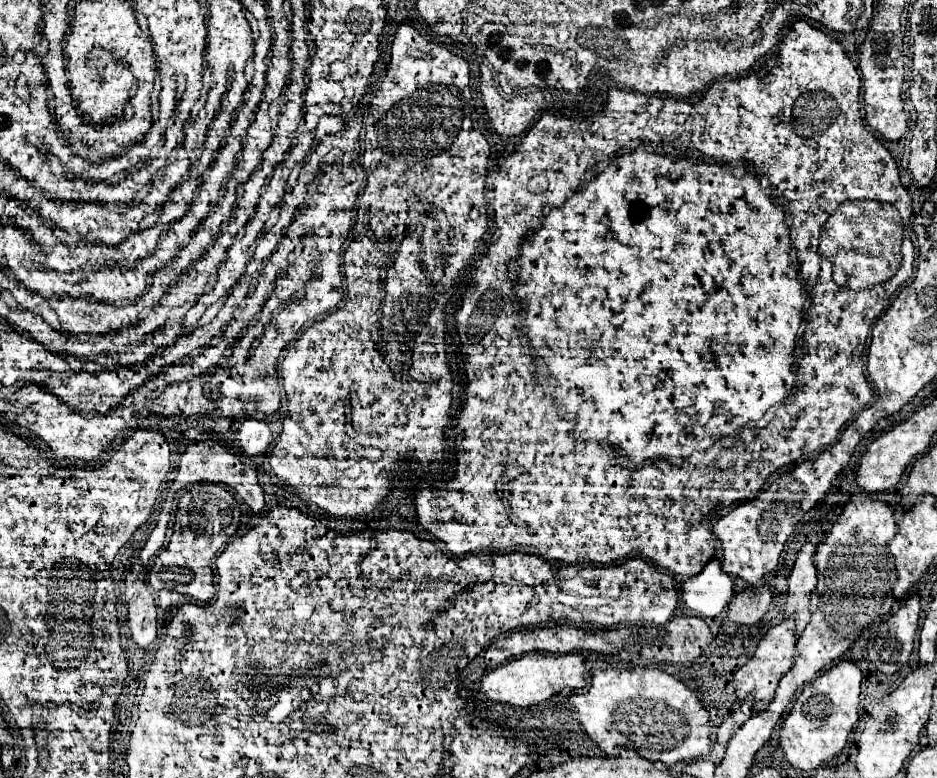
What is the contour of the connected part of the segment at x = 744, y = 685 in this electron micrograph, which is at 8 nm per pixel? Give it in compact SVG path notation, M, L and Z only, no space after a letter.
M789 617L789 619L781 621L779 625L771 627L767 631L767 635L761 639L761 643L757 645L755 655L733 677L733 683L735 683L735 689L737 689L737 697L745 699L749 693L753 693L755 695L755 707L753 709L757 711L757 709L767 707L771 703L773 695L775 695L779 679L795 663L795 645L797 645L797 635L795 635L795 619L793 617Z

